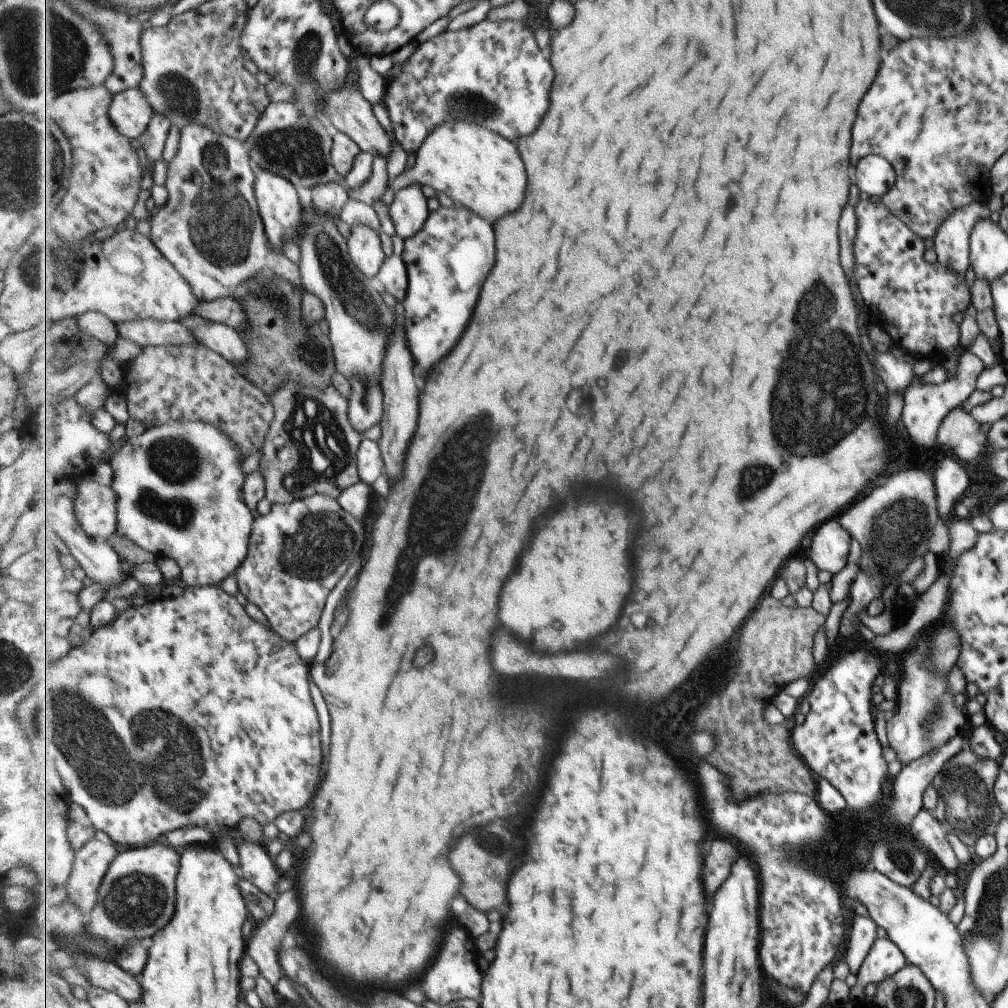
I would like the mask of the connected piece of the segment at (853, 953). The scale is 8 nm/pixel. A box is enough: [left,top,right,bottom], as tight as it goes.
[843,914,877,976]

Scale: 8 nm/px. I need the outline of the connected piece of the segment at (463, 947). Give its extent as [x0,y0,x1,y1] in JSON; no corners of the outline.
[426,926,484,1004]

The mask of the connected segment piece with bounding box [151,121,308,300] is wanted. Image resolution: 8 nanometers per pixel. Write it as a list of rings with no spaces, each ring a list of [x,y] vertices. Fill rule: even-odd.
[[[198,121],[183,128],[178,154],[168,166],[166,187],[170,199],[163,208],[154,212],[151,236],[156,246],[176,265],[184,278],[190,281],[202,300],[233,297],[240,284],[246,285],[254,277],[269,272],[289,280],[304,291],[303,296],[308,292],[301,266],[271,245],[257,196],[257,174],[251,152],[240,139],[217,133],[215,129],[200,125]]]

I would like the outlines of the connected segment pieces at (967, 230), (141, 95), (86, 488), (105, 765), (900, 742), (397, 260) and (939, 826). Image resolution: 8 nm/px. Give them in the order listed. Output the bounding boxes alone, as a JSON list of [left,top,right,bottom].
[[933,201,990,277],[111,87,155,138],[75,477,119,542],[15,585,324,847],[887,623,969,764],[377,255,409,303],[909,809,958,873]]

